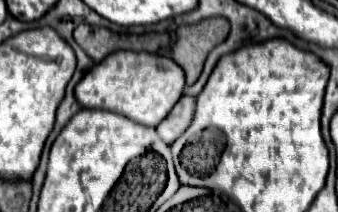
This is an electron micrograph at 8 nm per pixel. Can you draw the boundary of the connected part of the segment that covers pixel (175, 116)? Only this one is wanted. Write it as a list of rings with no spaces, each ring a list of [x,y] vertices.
[[[182,96],[182,100],[170,110],[170,114],[156,126],[158,136],[166,142],[172,144],[180,134],[184,134],[184,130],[188,128],[188,124],[192,122],[194,116],[194,98],[190,96]]]

